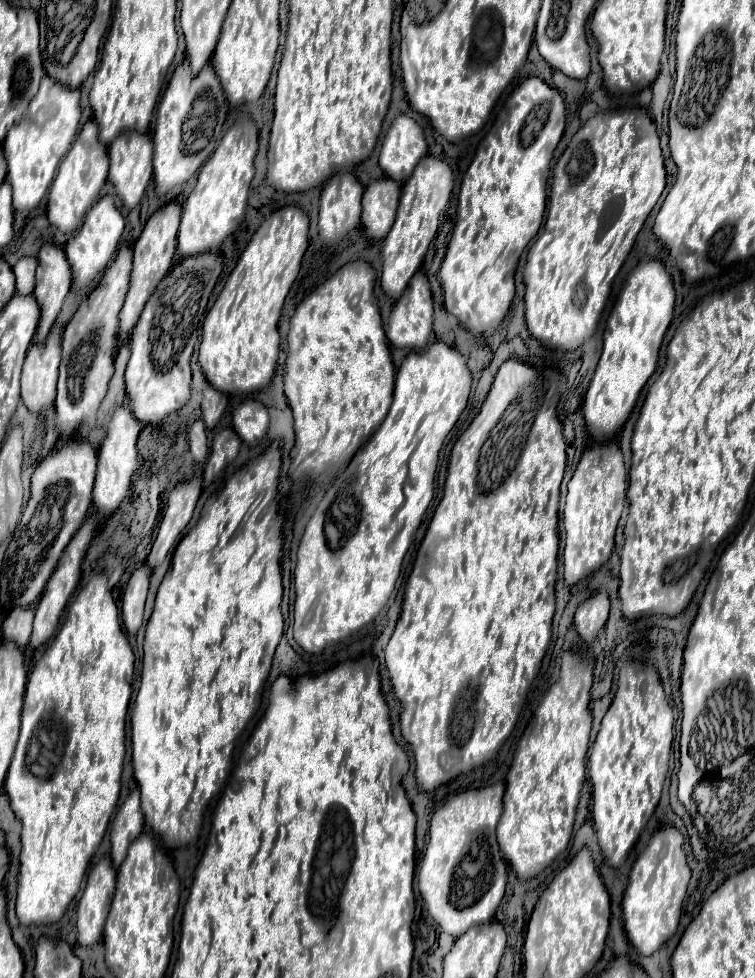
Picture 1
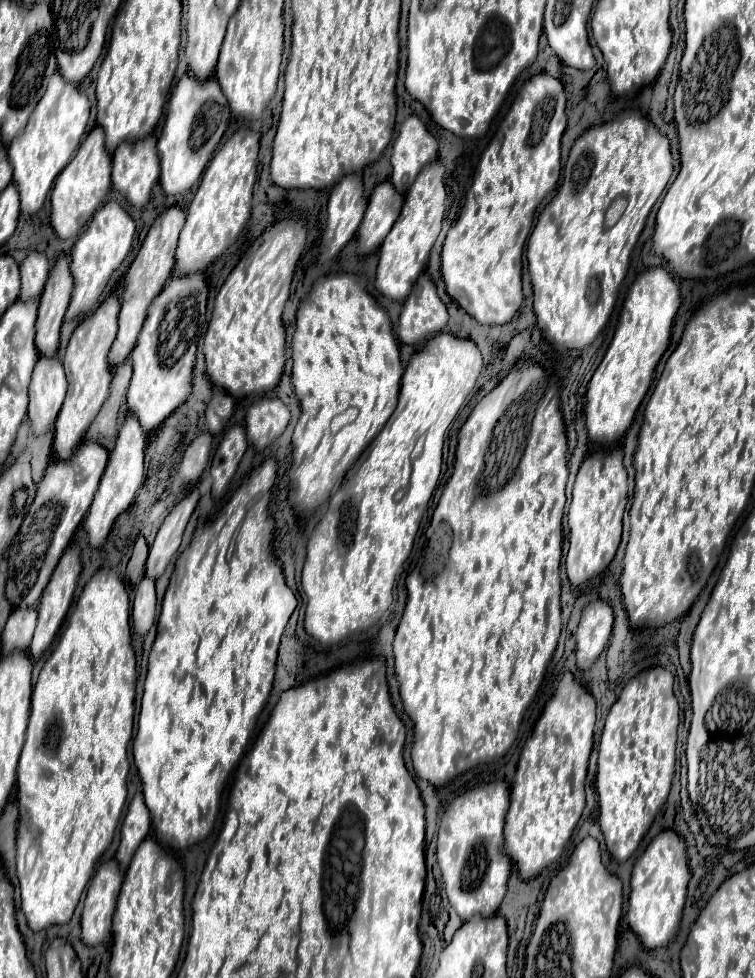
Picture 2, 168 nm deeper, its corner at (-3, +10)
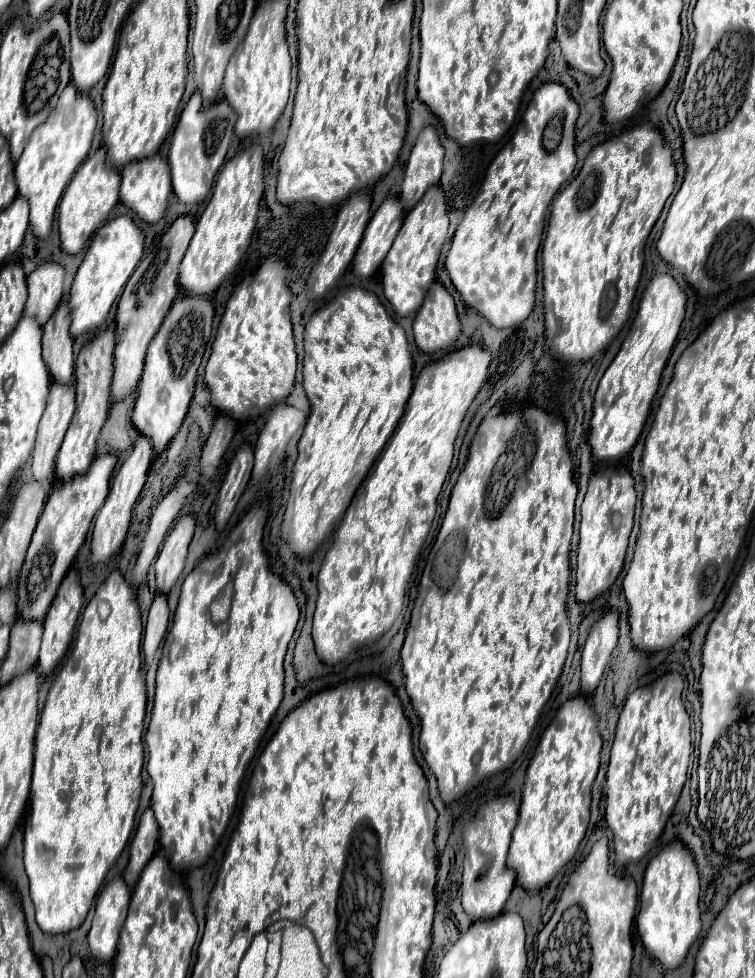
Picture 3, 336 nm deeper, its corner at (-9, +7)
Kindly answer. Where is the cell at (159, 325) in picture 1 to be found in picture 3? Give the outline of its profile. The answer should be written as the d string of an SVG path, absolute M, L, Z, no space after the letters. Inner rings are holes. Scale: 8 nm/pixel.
M177 297L173 301L157 337L149 343L145 369L139 381L139 395L133 409L133 425L141 435L147 435L153 443L155 453L161 453L173 435L179 431L181 421L185 419L187 407L195 389L197 367L203 359L205 343L211 337L213 323L213 303L207 297Z

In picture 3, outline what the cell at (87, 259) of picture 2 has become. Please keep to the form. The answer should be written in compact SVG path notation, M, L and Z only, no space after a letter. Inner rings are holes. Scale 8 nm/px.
M117 215L115 219L107 221L101 229L97 229L71 287L69 307L73 309L73 323L71 323L73 337L93 331L105 323L113 301L123 293L127 279L141 261L143 247L145 247L143 231L127 215Z

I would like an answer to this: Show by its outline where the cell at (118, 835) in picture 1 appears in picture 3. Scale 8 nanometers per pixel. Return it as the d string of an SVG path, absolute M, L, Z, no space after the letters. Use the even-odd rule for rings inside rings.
M147 807L139 819L137 831L135 831L133 841L129 845L129 865L123 873L129 887L135 887L145 863L157 851L157 837L159 837L159 831L157 831L157 821L153 817L153 809Z

